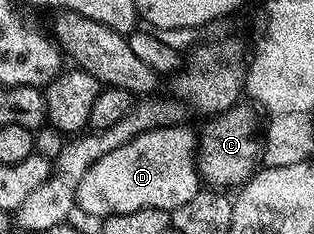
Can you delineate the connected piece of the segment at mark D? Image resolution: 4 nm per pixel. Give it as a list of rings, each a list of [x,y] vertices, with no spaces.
[[[166,125],[143,132],[127,144],[113,149],[93,164],[77,185],[75,202],[78,210],[87,215],[106,217],[117,213],[133,213],[133,209],[156,207],[172,211],[177,205],[185,205],[201,189],[201,176],[197,166],[197,135],[182,125]]]

